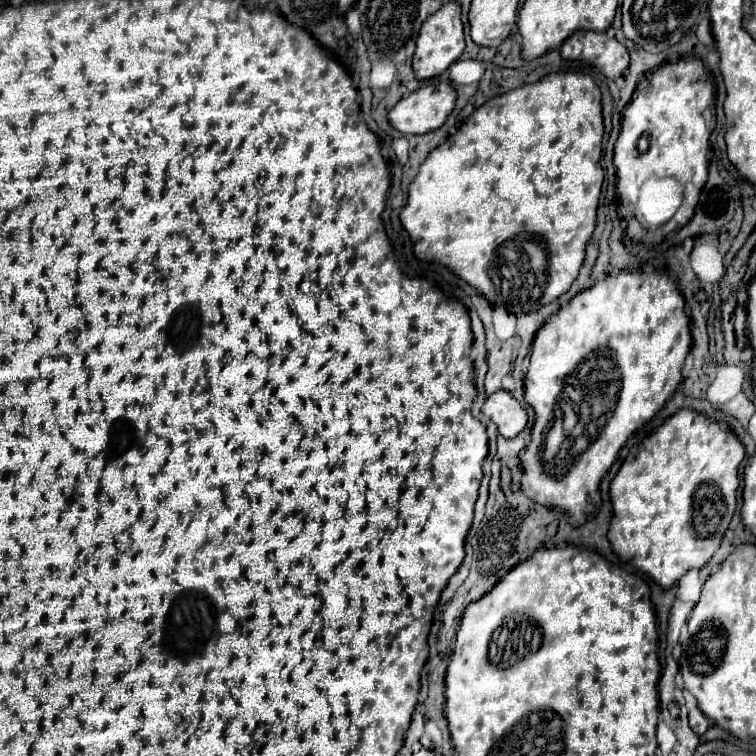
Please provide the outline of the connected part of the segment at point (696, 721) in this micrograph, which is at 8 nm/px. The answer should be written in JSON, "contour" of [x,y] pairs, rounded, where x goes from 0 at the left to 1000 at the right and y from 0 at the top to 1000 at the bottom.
{"contour":[[[915,937],[915,939],[910,942],[910,950],[913,950],[913,960],[915,960],[915,966],[918,966],[923,974],[931,971],[934,963],[939,960],[939,952],[926,942],[926,937]]]}

